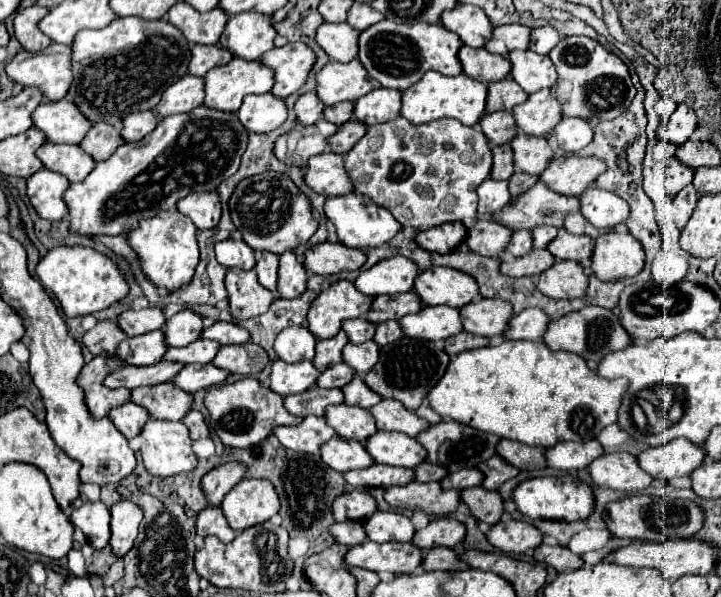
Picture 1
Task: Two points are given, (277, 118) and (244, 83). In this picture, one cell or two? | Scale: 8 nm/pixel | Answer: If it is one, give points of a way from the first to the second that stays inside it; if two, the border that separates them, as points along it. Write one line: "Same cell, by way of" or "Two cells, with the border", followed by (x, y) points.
Two cells, with the border (237, 113), (246, 96), (252, 94), (262, 95), (266, 94), (266, 92), (270, 92)

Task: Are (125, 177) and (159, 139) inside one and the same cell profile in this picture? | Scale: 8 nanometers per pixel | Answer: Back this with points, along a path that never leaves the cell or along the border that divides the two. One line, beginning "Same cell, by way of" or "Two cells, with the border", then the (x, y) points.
Same cell, by way of (144, 160)

